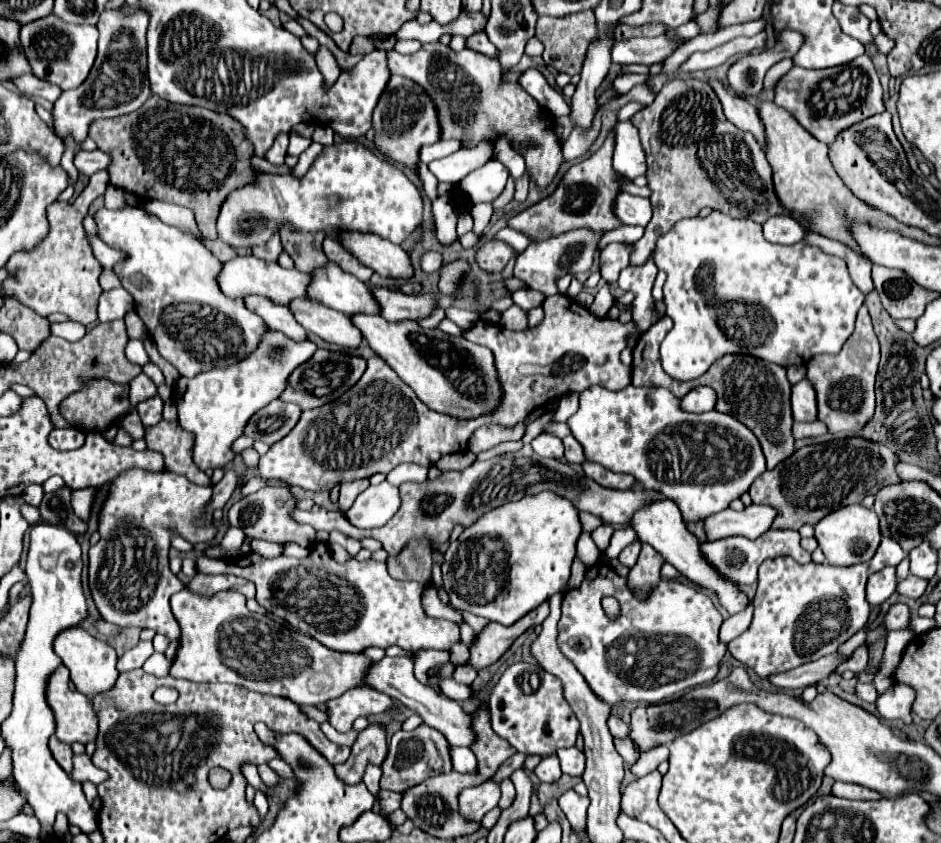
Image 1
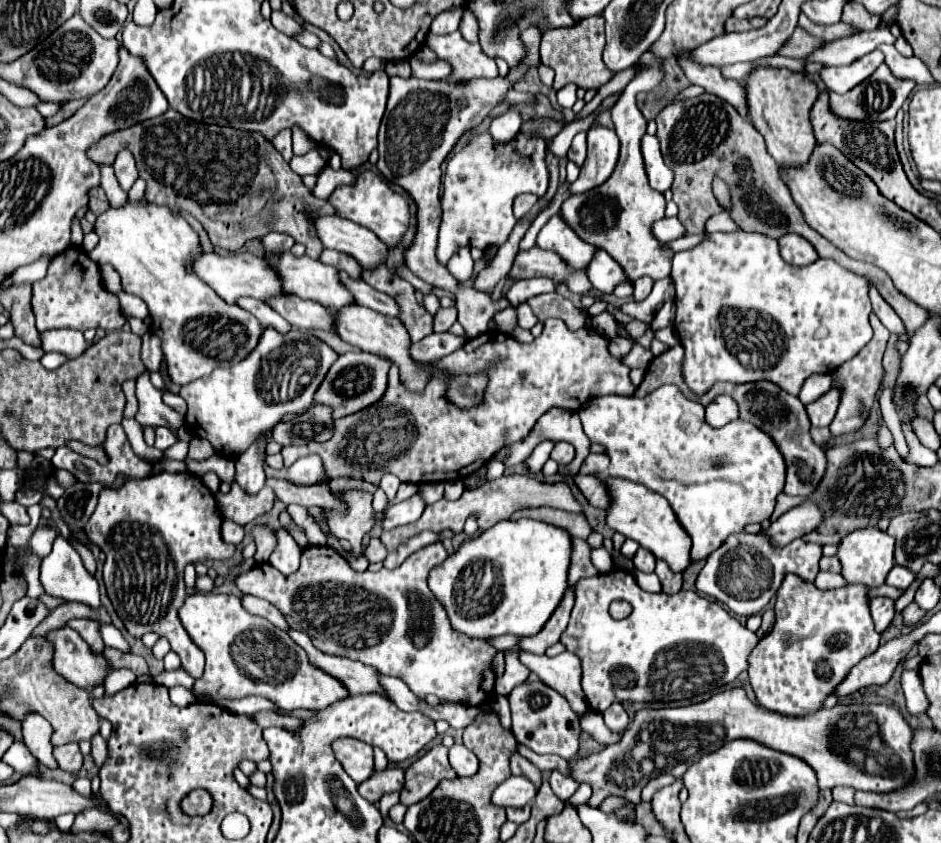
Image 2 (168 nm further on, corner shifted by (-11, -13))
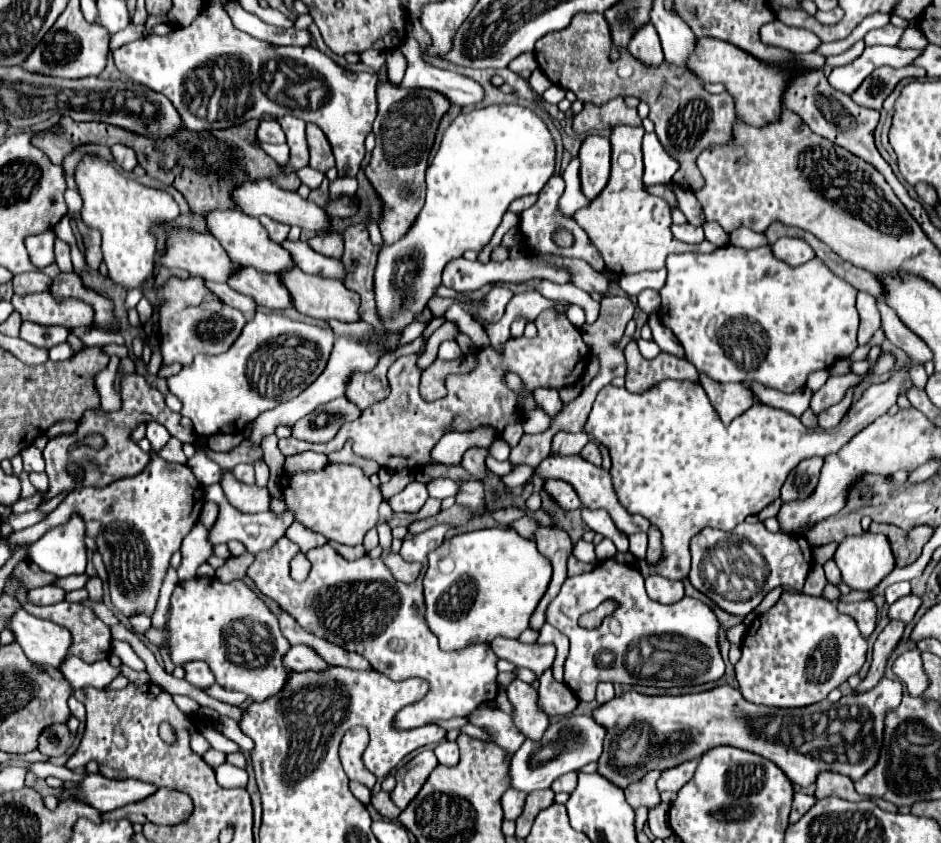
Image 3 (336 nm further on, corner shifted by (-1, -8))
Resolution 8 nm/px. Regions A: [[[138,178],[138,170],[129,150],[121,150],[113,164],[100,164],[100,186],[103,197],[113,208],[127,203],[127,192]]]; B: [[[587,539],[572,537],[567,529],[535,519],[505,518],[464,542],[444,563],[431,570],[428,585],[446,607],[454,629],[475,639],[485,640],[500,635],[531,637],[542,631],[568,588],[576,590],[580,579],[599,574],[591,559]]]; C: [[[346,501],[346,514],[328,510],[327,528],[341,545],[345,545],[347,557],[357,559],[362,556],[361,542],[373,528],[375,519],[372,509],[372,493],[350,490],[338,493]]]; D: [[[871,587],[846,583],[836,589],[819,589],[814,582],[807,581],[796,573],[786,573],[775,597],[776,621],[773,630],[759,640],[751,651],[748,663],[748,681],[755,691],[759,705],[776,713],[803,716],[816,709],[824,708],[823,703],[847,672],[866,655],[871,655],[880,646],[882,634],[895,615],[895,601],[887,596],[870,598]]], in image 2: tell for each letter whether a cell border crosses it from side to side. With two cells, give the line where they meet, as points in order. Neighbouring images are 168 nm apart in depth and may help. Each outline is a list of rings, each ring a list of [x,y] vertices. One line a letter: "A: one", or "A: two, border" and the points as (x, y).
A: two, border (112, 164), (116, 180), (126, 192)
B: two, border (572, 537), (571, 558), (567, 576), (567, 584), (570, 587)
C: one
D: two, border (870, 598), (870, 617), (874, 628), (879, 634)

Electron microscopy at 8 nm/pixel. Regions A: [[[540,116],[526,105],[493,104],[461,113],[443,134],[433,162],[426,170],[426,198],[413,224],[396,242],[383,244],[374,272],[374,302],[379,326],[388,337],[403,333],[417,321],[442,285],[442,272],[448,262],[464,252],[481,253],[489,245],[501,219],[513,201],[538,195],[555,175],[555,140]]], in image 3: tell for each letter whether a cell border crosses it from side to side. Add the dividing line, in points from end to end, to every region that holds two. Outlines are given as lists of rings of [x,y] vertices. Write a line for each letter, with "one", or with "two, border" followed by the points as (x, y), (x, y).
A: one

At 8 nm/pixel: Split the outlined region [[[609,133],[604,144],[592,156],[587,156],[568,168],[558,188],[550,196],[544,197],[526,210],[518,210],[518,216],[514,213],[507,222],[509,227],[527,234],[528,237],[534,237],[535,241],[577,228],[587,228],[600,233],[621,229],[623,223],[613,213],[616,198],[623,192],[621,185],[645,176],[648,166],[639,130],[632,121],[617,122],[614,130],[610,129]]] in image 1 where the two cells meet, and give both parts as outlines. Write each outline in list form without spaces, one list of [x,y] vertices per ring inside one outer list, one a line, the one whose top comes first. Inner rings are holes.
[[[632,121],[617,122],[614,128],[615,149],[613,167],[626,182],[645,176],[648,170],[646,153],[642,147],[639,130]]]
[[[614,130],[604,140],[604,144],[581,162],[578,162],[562,176],[558,188],[547,198],[544,197],[537,204],[526,210],[518,210],[507,224],[512,229],[519,230],[535,241],[544,240],[552,235],[560,235],[577,228],[587,228],[595,232],[605,233],[621,229],[623,223],[613,213],[616,198],[623,192],[621,185],[626,182],[623,175],[617,174],[613,167],[613,150],[615,149]]]

